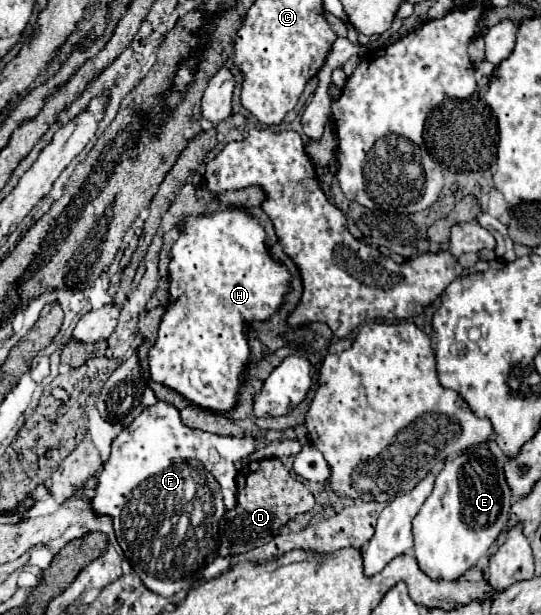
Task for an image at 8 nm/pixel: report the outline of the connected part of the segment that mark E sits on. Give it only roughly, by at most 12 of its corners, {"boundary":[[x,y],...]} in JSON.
{"boundary":[[447,460],[413,520],[433,580],[473,568],[511,518],[503,462]]}

